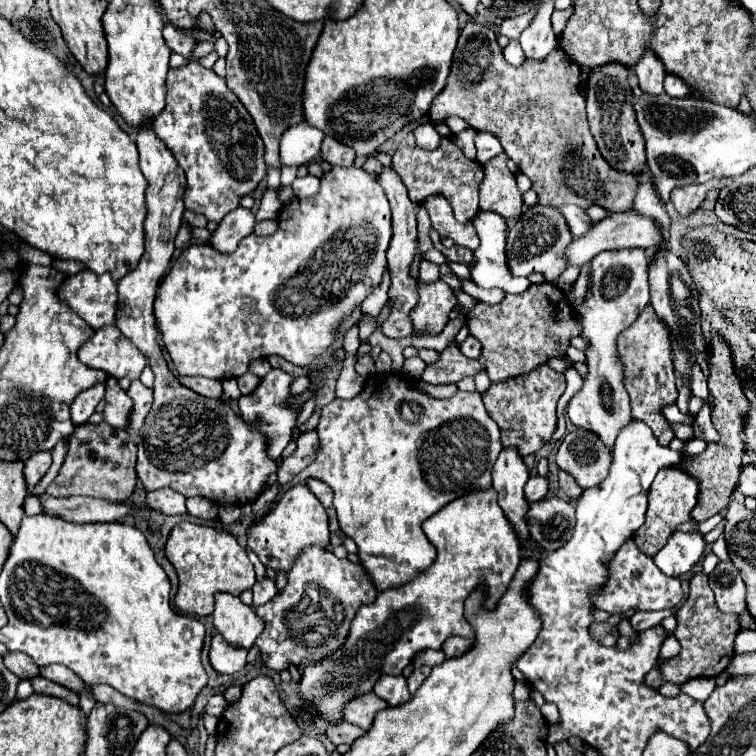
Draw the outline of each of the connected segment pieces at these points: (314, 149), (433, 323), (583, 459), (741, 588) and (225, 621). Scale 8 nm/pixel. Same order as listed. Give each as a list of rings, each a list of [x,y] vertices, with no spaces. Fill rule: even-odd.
[[[301,122],[293,128],[287,128],[281,136],[281,162],[285,166],[303,166],[309,164],[321,150],[323,132]]]
[[[419,280],[419,302],[411,310],[411,322],[415,336],[437,336],[445,330],[451,310],[457,306],[455,292],[443,282],[421,282]]]
[[[575,428],[565,434],[559,446],[557,466],[571,474],[581,488],[595,488],[605,480],[605,476],[609,476],[611,458],[611,450],[595,432]]]
[[[719,562],[709,576],[709,586],[715,592],[715,602],[721,612],[743,612],[745,604],[745,584],[739,570],[731,562]]]
[[[217,594],[213,626],[229,644],[249,650],[263,630],[263,620],[255,614],[251,606],[243,604],[237,596]]]

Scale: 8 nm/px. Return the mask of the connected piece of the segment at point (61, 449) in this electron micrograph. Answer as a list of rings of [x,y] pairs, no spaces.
[[[61,440],[55,445],[55,447],[52,450],[52,465],[47,471],[47,474],[45,474],[45,476],[39,481],[39,486],[37,486],[35,490],[29,490],[31,494],[39,494],[39,496],[43,496],[43,494],[45,494],[45,489],[57,476],[64,462],[67,451],[67,440]]]

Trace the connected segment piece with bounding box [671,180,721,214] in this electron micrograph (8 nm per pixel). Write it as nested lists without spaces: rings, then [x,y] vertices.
[[[709,180],[709,184],[691,184],[685,188],[675,188],[671,192],[671,200],[679,214],[691,214],[707,196],[707,192],[719,186],[721,180]]]

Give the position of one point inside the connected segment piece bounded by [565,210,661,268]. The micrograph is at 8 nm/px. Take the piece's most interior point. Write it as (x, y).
(627, 229)

